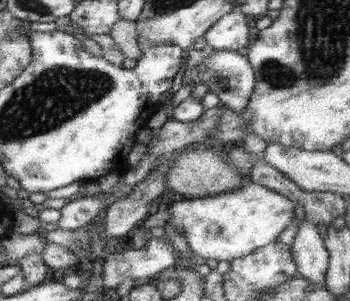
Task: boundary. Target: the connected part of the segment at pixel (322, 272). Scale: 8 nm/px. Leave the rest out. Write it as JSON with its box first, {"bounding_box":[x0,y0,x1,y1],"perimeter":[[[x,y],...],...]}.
{"bounding_box":[291,221,330,285],"perimeter":[[[308,221],[299,224],[291,246],[298,275],[325,285],[330,252],[325,244],[325,236],[320,235],[318,226]]]}

